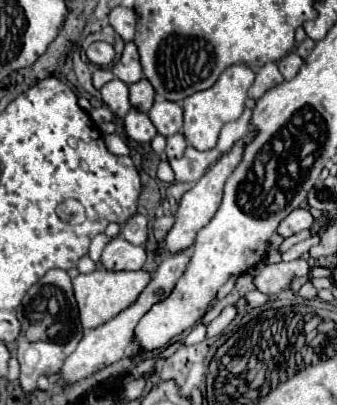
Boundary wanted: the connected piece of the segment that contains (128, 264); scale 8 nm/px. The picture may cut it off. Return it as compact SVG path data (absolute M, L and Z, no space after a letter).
M115 237L115 239L111 239L107 243L107 247L105 247L103 255L101 255L101 263L109 271L143 269L143 265L145 265L145 251L143 251L143 247L131 245L123 237Z

